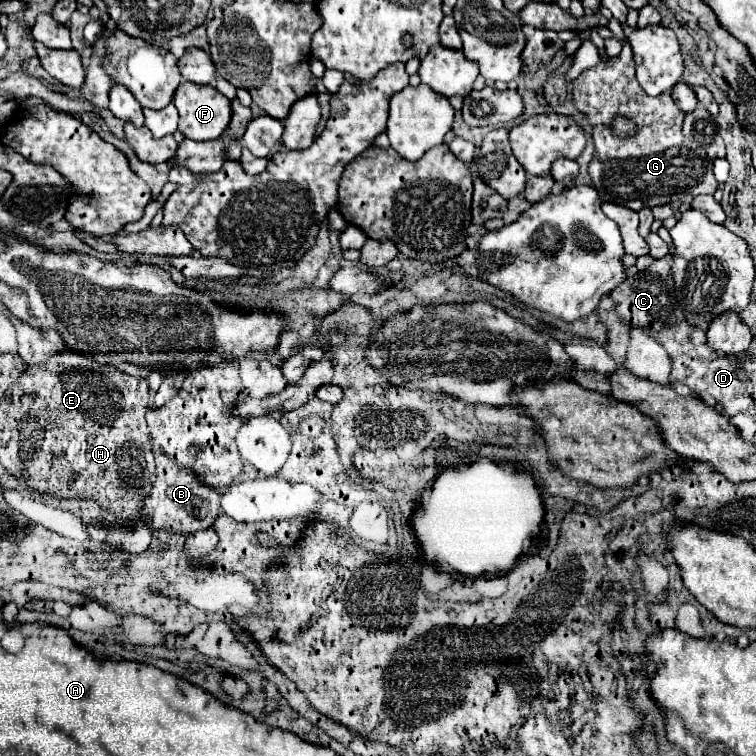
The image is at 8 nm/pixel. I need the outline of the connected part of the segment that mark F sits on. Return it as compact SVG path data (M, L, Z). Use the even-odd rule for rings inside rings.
M184 83L174 93L174 105L180 113L178 129L192 141L212 141L218 139L230 123L230 101L210 85Z

